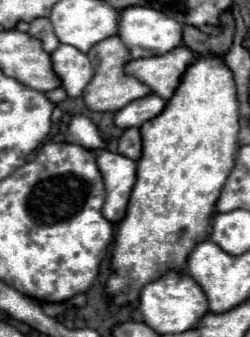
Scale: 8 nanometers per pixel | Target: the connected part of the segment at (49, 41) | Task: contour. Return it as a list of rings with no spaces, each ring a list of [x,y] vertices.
[[[43,17],[43,19],[33,19],[33,21],[29,23],[29,31],[27,31],[27,33],[29,33],[31,37],[39,39],[41,45],[43,45],[43,49],[45,49],[47,53],[53,53],[53,51],[59,47],[59,39],[55,37],[53,27],[51,27],[51,21],[49,21],[47,17]]]

